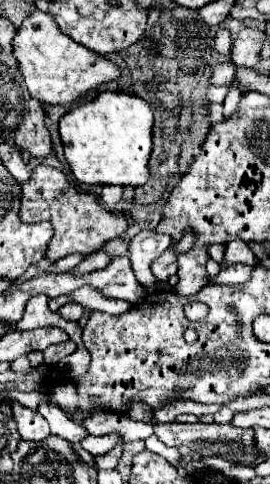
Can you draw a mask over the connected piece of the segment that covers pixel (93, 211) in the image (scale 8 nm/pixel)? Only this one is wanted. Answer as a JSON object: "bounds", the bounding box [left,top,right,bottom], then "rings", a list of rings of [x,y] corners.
{"bounds":[20,163,128,261],"rings":[[[40,163],[34,171],[32,177],[22,183],[22,197],[20,197],[20,219],[27,224],[48,221],[54,227],[54,237],[48,243],[46,249],[46,257],[50,261],[58,261],[70,253],[82,253],[82,255],[90,255],[94,251],[98,251],[106,241],[122,235],[128,225],[126,219],[122,215],[114,215],[110,211],[106,211],[94,195],[88,193],[80,193],[76,191],[66,175],[50,165]]]}

